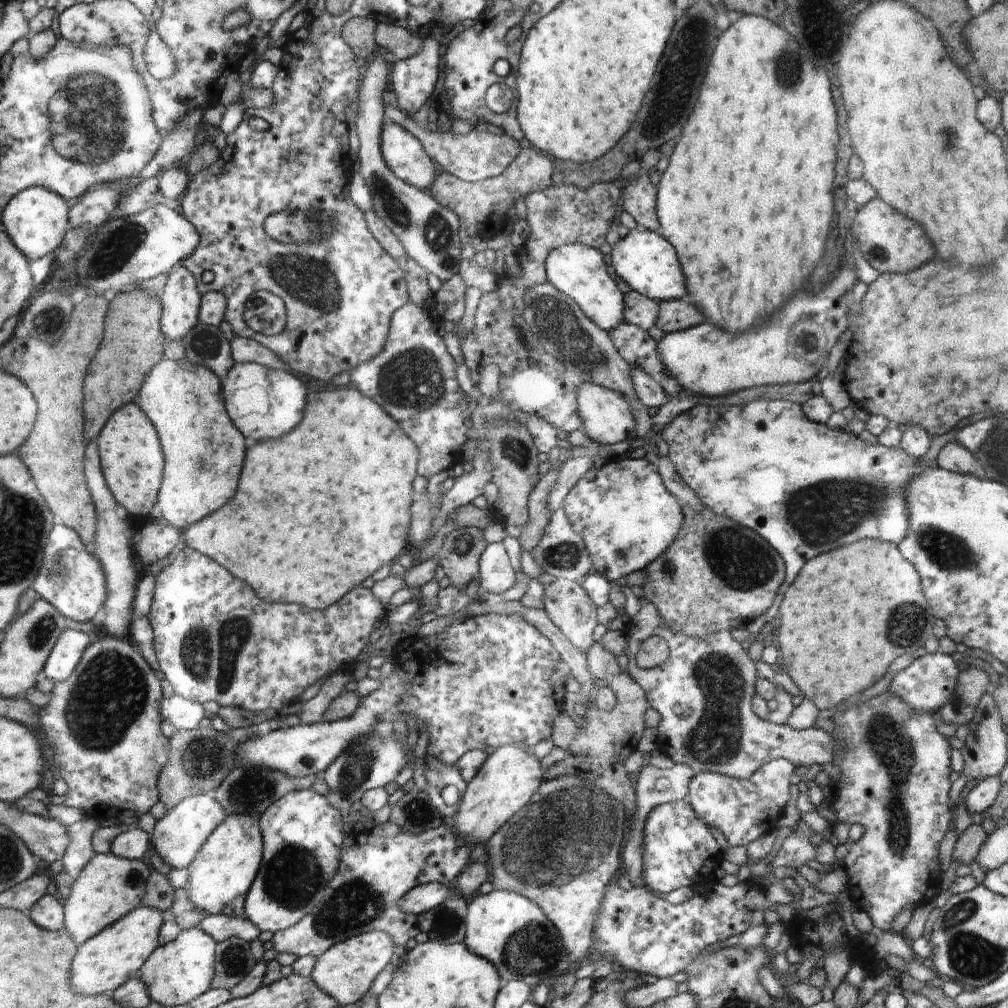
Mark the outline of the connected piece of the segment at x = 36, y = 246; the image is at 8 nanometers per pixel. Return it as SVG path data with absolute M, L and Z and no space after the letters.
M30 187L8 199L3 207L1 222L13 237L13 243L26 252L30 260L38 260L53 253L64 240L68 228L68 206L56 193L40 187Z

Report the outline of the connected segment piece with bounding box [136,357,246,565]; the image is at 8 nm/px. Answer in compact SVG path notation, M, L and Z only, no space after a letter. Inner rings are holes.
M166 357L162 364L158 364L158 368L154 368L154 372L149 373L150 380L146 380L146 388L142 388L142 400L137 400L136 403L146 412L153 424L158 424L158 432L162 432L162 448L166 448L166 484L162 484L162 496L158 496L161 520L153 520L137 533L136 548L144 565L154 564L170 556L174 553L174 548L180 546L180 534L174 527L185 530L208 514L216 512L236 494L246 452L246 440L228 418L224 406L225 398L222 398L224 389L213 369L195 365L186 358L177 361Z

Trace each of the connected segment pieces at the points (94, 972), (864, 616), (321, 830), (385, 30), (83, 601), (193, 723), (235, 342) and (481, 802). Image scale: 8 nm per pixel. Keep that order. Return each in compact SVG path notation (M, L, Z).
M140 906L81 944L72 964L74 984L78 984L78 992L86 992L88 997L110 998L122 984L133 978L138 979L141 968L159 946L160 927L168 919L170 919L168 912Z
M860 539L852 544L841 546L840 548L820 554L814 560L808 560L802 568L802 572L796 576L796 580L790 584L784 600L782 600L782 608L780 608L780 652L782 652L782 660L784 660L783 670L795 682L796 686L803 692L806 699L816 705L819 711L830 711L836 708L842 702L850 702L854 696L870 688L876 684L887 672L889 666L902 655L913 655L918 648L922 648L924 643L932 634L934 620L931 608L924 596L922 579L914 566L902 556L899 548L894 543L887 543L882 540Z
M310 788L282 795L261 814L259 824L264 843L262 860L246 895L244 917L261 932L268 930L275 933L293 927L302 917L309 915L322 900L330 880L336 876L345 840L342 834L342 816L326 802L326 798L314 794L314 790Z
M378 21L376 43L394 54L394 58L404 60L420 52L424 39L397 25Z
M54 526L45 548L45 562L38 580L33 584L40 598L49 601L58 609L71 625L90 622L94 614L105 604L107 596L106 576L101 560L86 552L78 534L66 526Z
M176 694L166 698L161 712L166 722L170 722L177 729L193 729L206 723L202 703Z
M236 335L229 343L236 363L256 363L271 369L289 370L277 353L257 340Z
M519 745L497 748L467 784L457 813L451 820L452 827L471 846L485 845L504 822L529 803L543 780L541 764L532 751Z

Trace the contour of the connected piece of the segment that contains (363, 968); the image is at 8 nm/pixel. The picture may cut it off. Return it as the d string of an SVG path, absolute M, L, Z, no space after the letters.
M368 931L335 944L317 957L310 977L324 992L334 997L338 1004L353 1005L369 992L376 976L391 962L392 954L394 944L388 933Z

